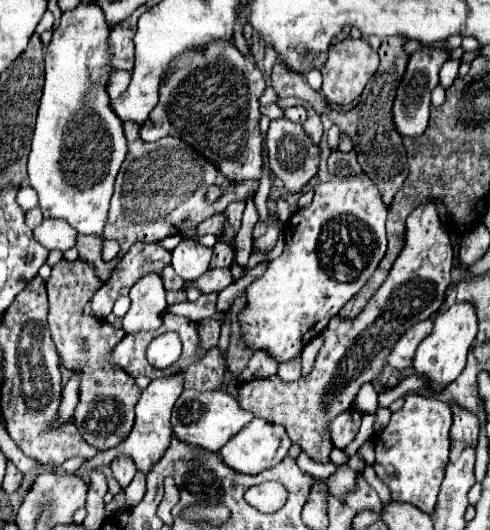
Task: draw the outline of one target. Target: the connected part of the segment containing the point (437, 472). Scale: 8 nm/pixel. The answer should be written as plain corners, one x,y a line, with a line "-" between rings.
424,394
406,396
404,408
392,414
390,424
374,440
374,470
378,478
390,488
394,502
408,502
432,514
450,456
450,426
450,406

